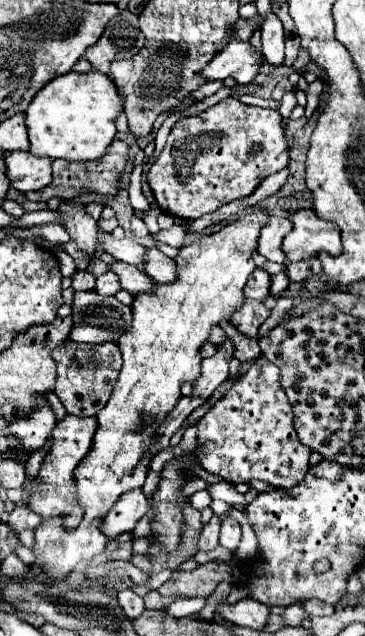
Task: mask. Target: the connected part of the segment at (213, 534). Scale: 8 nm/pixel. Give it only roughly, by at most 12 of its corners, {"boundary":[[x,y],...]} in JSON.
{"boundary":[[219,518],[201,530],[197,548],[213,550],[219,546]]}

